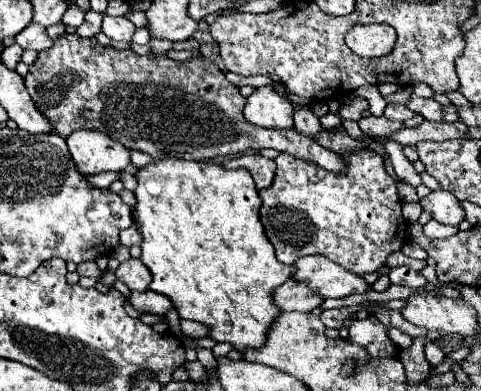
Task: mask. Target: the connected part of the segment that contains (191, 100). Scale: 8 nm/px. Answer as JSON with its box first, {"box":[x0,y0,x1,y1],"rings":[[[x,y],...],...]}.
{"box":[25,34,341,172],"rings":[[[79,34],[59,36],[49,50],[39,52],[39,58],[29,66],[25,86],[35,100],[37,108],[53,120],[53,128],[59,136],[67,138],[71,132],[87,128],[111,134],[113,140],[121,142],[129,150],[151,154],[155,160],[167,156],[183,160],[209,160],[215,156],[241,154],[245,150],[273,148],[277,152],[289,152],[295,158],[315,162],[321,168],[337,172],[341,160],[337,154],[319,146],[313,138],[303,136],[295,128],[259,128],[243,118],[243,98],[239,88],[225,80],[223,72],[205,56],[191,58],[185,62],[169,60],[165,56],[139,56],[133,50],[115,50],[113,46],[101,46],[97,38],[81,38]]]}

